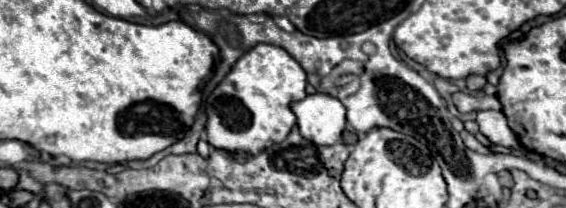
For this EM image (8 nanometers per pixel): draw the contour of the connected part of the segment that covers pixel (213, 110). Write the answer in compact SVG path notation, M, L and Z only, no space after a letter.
M258 43L232 65L230 73L208 95L204 95L200 109L206 111L208 143L216 149L232 151L236 159L246 159L272 143L284 141L296 123L290 103L304 99L304 95L306 75L300 63L282 47Z

